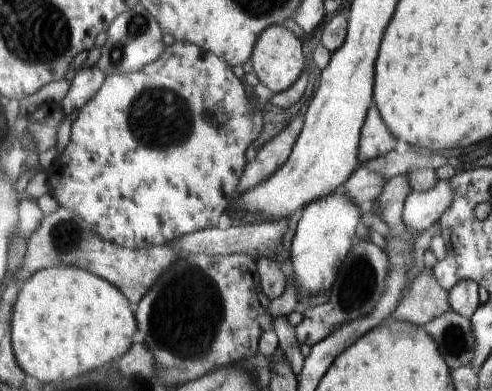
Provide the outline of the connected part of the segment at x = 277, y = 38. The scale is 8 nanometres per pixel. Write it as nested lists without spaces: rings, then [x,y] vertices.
[[[282,24],[268,27],[259,37],[251,58],[253,72],[257,75],[261,84],[265,85],[273,93],[279,93],[289,89],[299,79],[304,71],[307,60],[301,50],[303,39],[297,38],[292,31]]]

